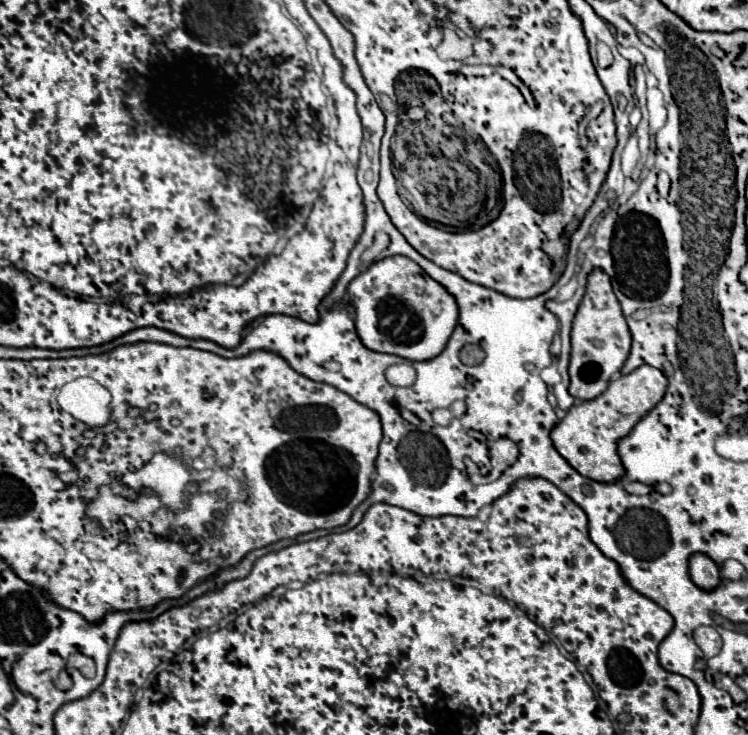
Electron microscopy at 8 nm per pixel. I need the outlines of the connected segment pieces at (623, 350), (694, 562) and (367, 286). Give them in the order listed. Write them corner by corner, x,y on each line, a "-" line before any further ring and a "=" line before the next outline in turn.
595,268
587,278
587,290
573,320
569,394
577,400
591,400
599,396
607,388
611,374
621,370
623,362
629,356
629,348
631,348
631,334
621,314
621,306
611,290
609,276
603,270
=
693,554
691,556
691,560
689,560
689,574
691,574
691,580
699,588
705,588
705,590
715,588
721,582
719,566
707,554
=
389,256
371,264
349,284
347,292
357,312
357,334
375,352
387,352
407,360
429,360
445,348
457,326
457,300
407,256

